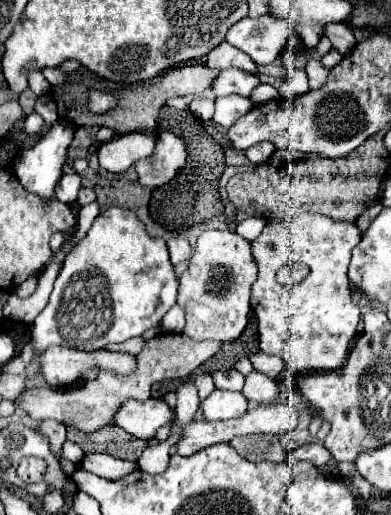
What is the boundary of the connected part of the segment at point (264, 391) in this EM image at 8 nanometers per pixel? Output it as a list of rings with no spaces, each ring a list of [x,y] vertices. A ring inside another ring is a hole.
[[[252,371],[246,377],[246,385],[244,385],[242,393],[248,401],[256,401],[258,405],[270,405],[270,403],[278,401],[280,387],[272,377],[266,377],[264,373]]]

